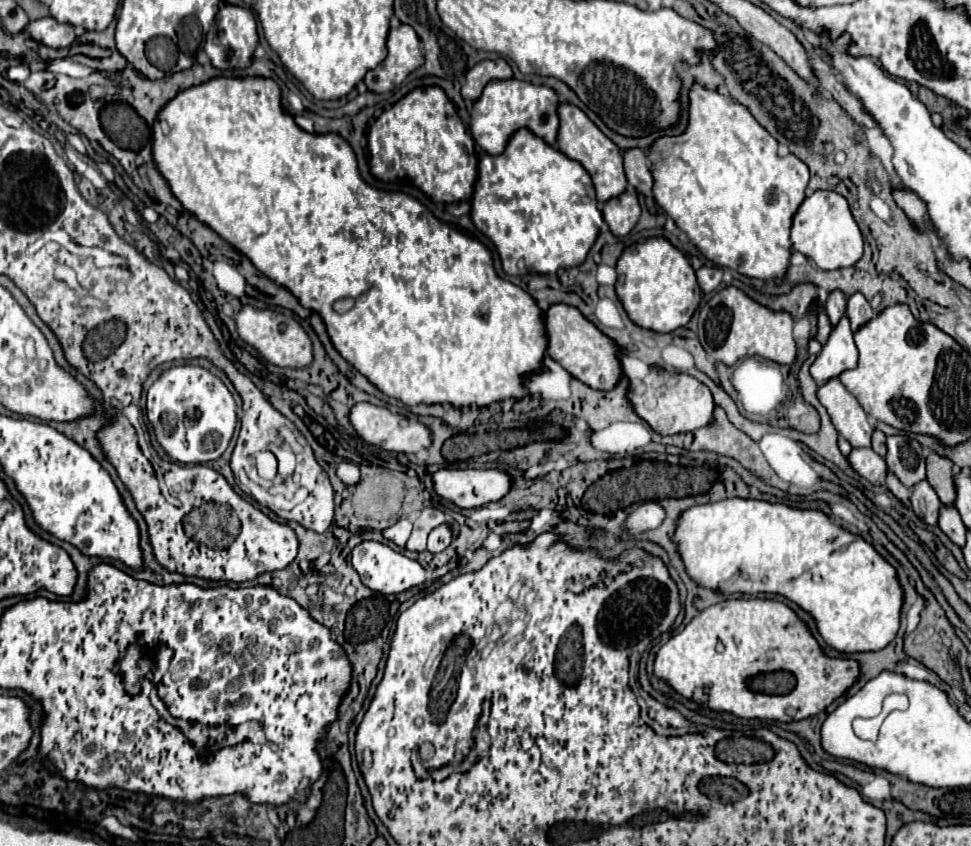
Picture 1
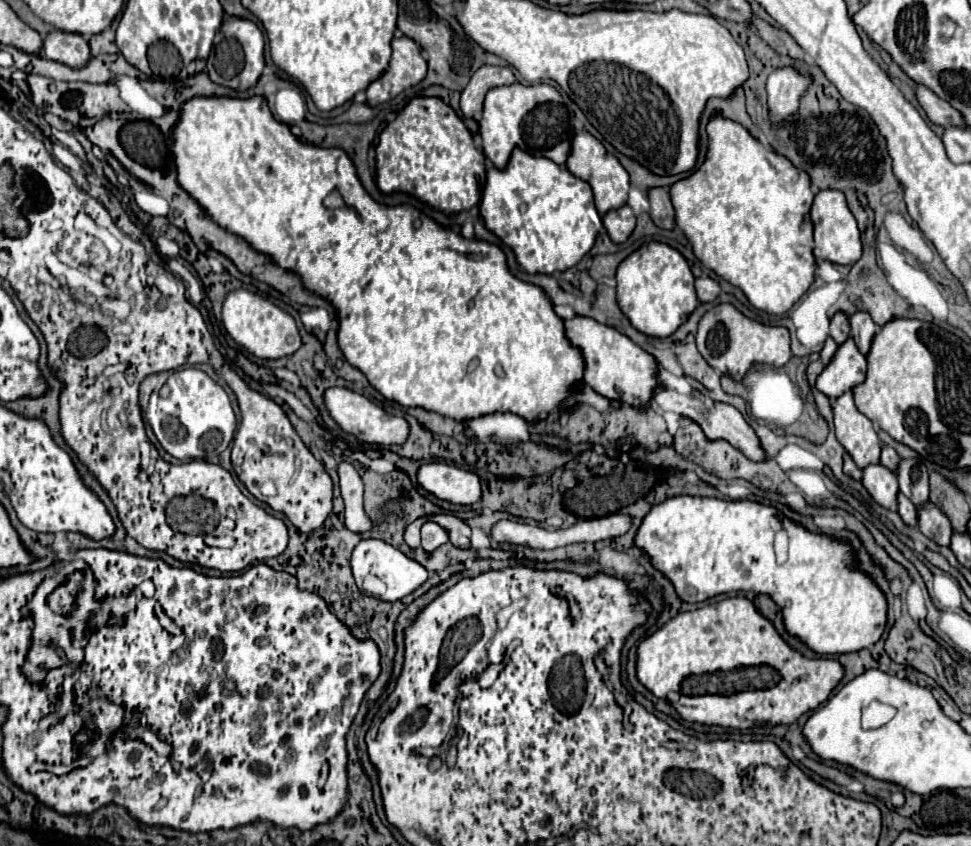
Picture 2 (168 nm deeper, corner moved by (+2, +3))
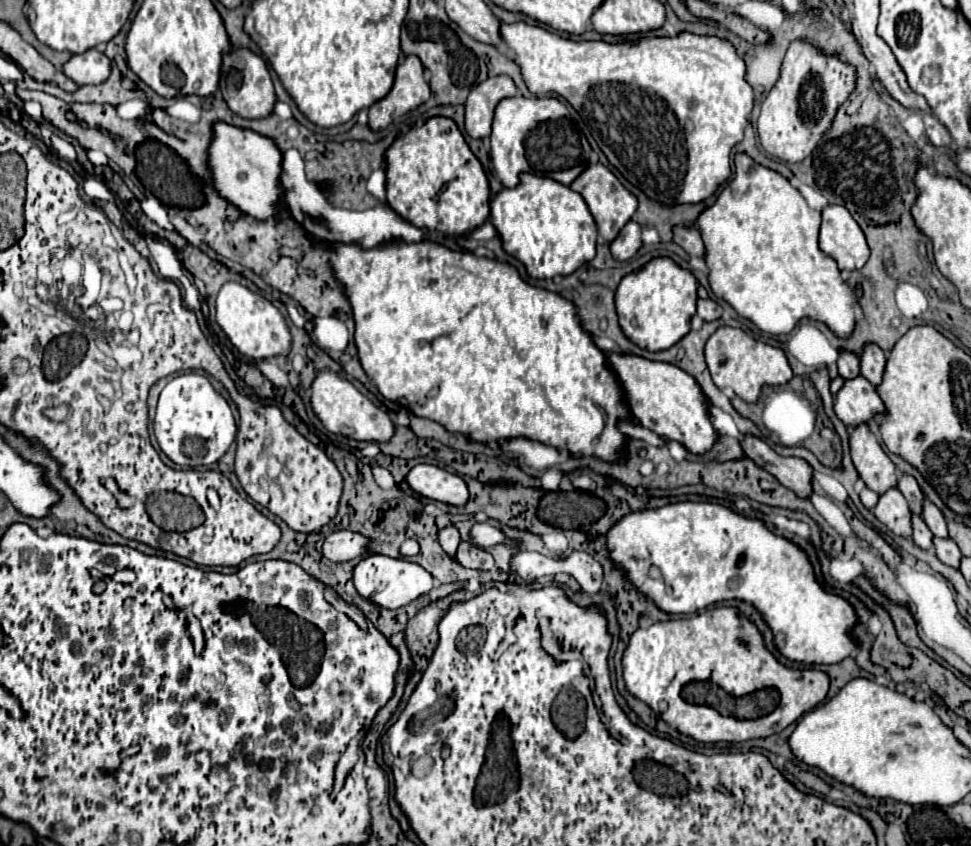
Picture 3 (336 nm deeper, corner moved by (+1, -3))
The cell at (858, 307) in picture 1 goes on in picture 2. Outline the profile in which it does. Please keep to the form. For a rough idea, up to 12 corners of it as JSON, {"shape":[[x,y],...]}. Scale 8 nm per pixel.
{"shape":[[867,311],[849,317],[851,337],[867,355],[871,339],[879,327]]}

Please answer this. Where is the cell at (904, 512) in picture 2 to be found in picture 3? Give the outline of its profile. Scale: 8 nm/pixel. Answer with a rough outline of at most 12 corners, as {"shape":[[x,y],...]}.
{"shape":[[912,515],[914,543],[932,549],[932,533],[922,517]]}

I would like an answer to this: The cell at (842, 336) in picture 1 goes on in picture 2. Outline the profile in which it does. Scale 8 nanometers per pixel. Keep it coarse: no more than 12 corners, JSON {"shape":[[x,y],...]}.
{"shape":[[853,337],[837,347],[815,387],[835,399],[865,379]]}

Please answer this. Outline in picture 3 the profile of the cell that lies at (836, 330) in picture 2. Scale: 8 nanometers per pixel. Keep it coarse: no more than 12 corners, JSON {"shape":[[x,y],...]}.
{"shape":[[840,353],[838,373],[854,379],[860,373],[860,361],[854,353]]}

